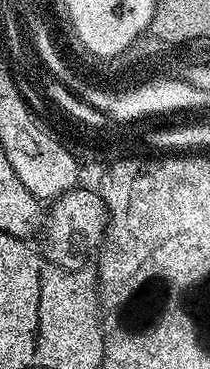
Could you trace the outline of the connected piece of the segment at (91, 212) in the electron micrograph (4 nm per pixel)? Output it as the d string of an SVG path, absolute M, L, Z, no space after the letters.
M75 188L67 194L61 194L59 198L53 199L48 217L44 222L44 234L46 230L45 257L55 262L65 270L76 270L83 265L82 262L90 253L103 245L108 234L108 207L101 193L97 189L82 190Z

